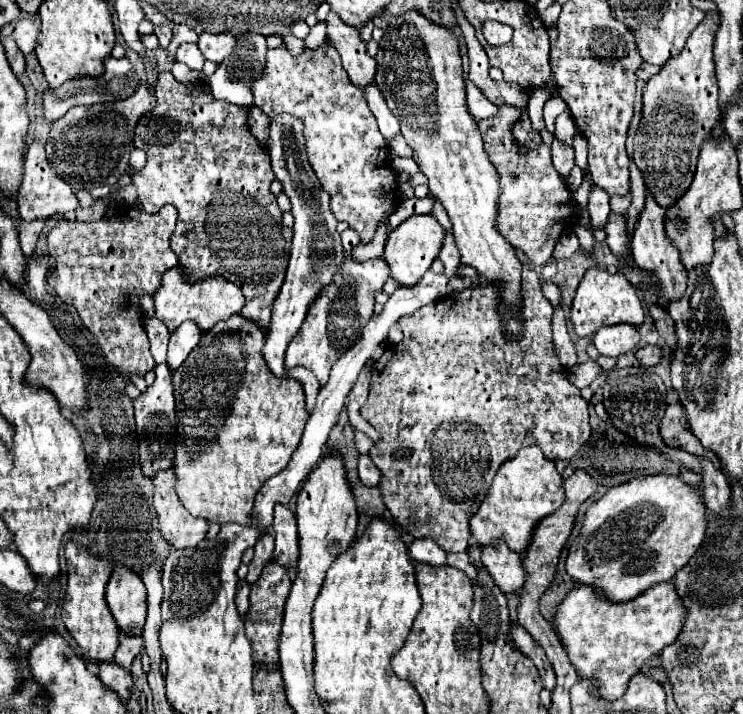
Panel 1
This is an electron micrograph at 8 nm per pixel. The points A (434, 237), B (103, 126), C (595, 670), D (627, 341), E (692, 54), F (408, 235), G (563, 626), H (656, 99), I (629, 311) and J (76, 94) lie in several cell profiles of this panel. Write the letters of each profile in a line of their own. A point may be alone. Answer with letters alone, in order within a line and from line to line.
A F
B
C G
D
E H
I
J

